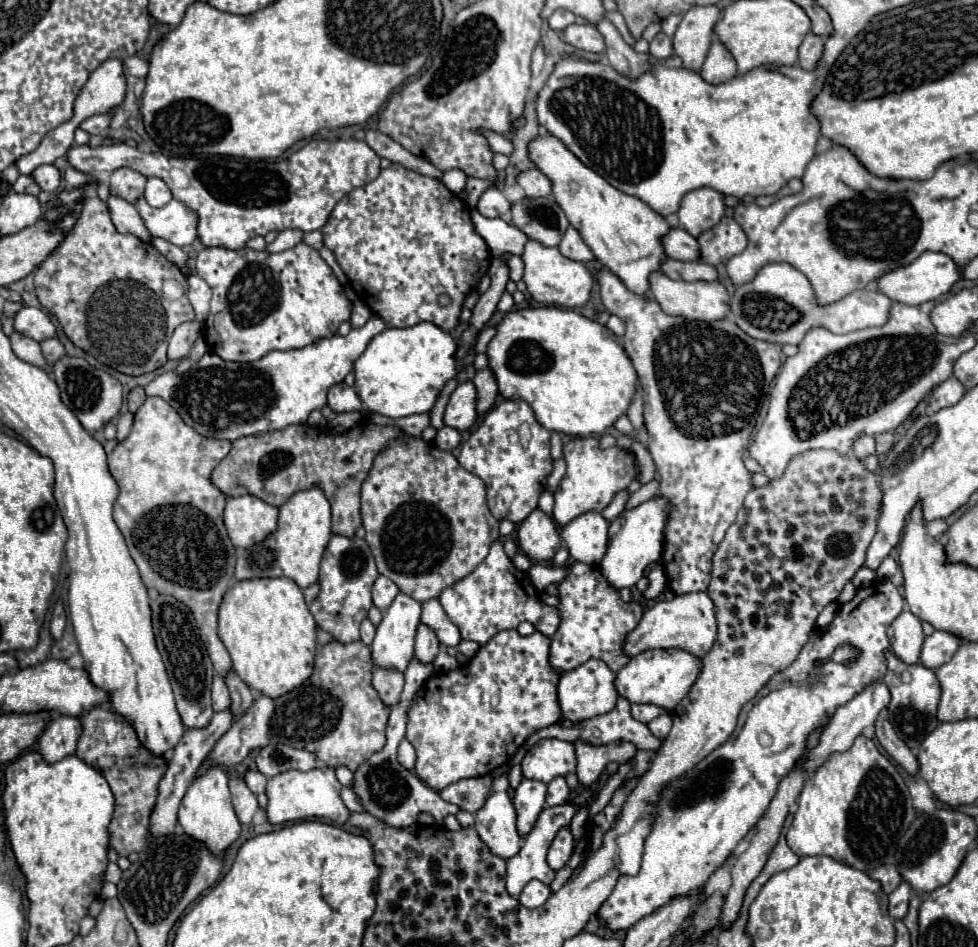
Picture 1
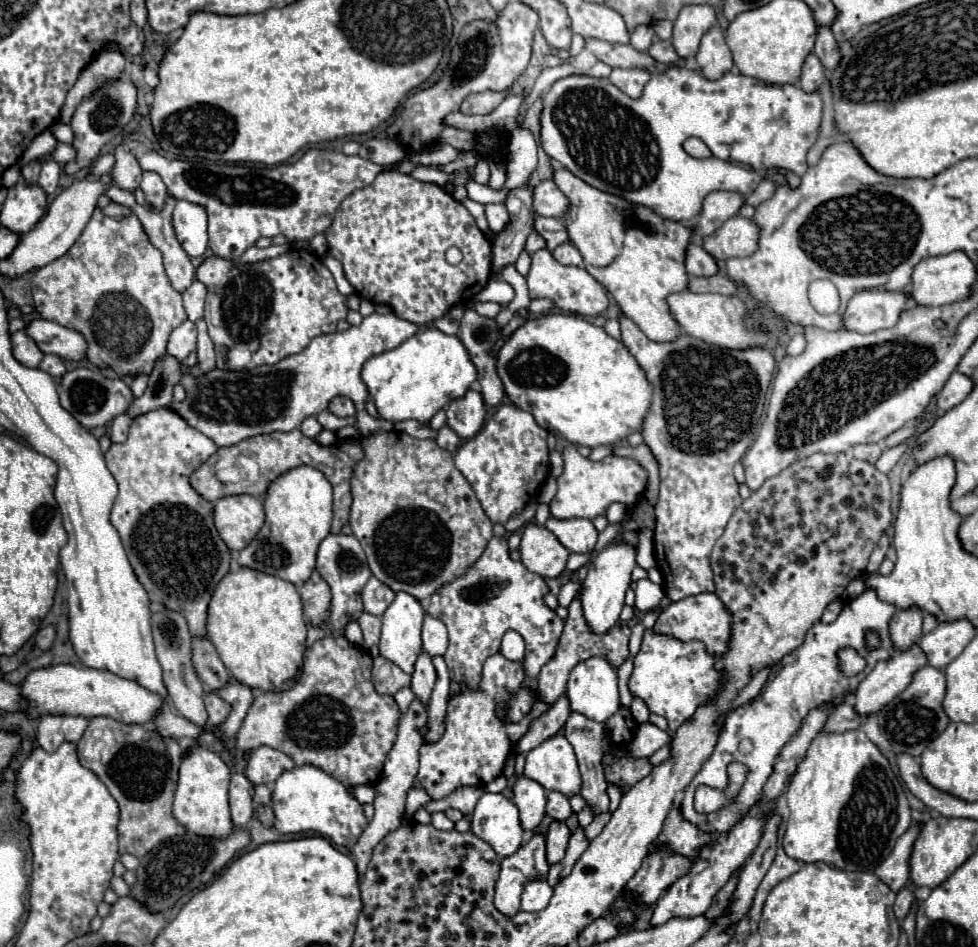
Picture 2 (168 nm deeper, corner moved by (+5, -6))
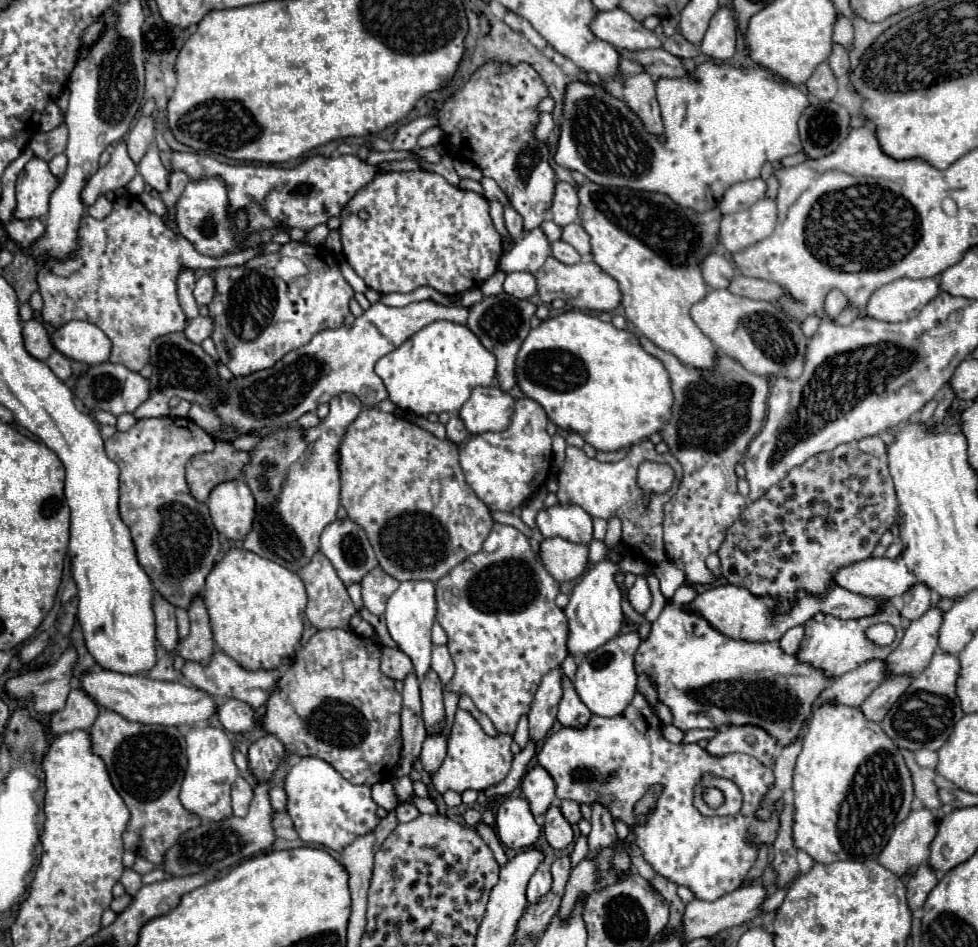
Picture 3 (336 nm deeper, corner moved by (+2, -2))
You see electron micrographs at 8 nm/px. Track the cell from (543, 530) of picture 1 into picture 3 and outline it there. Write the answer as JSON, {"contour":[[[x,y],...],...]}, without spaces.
{"contour":[[[546,538],[540,544],[546,570],[558,582],[570,582],[588,568],[588,544],[574,544],[564,538]]]}

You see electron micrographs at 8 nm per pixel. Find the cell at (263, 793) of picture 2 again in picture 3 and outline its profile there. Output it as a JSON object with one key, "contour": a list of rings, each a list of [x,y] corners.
{"contour":[[[274,786],[274,788],[270,790],[270,800],[272,800],[272,808],[274,808],[276,812],[286,812],[286,802],[288,802],[288,798],[286,798],[286,792],[284,792],[282,786]]]}

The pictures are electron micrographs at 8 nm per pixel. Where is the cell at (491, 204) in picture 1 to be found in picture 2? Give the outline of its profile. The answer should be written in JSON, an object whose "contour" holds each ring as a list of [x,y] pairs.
{"contour":[[[487,204],[485,218],[487,218],[491,232],[495,232],[495,234],[499,234],[509,224],[509,212],[507,212],[505,204]]]}

